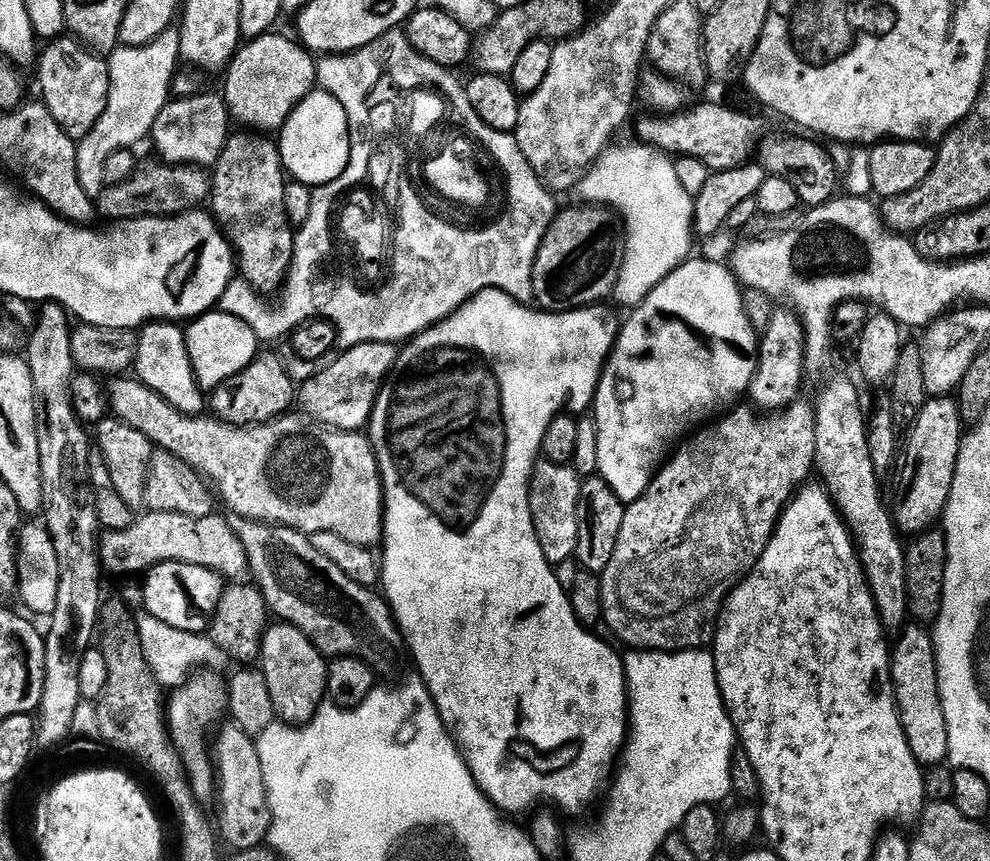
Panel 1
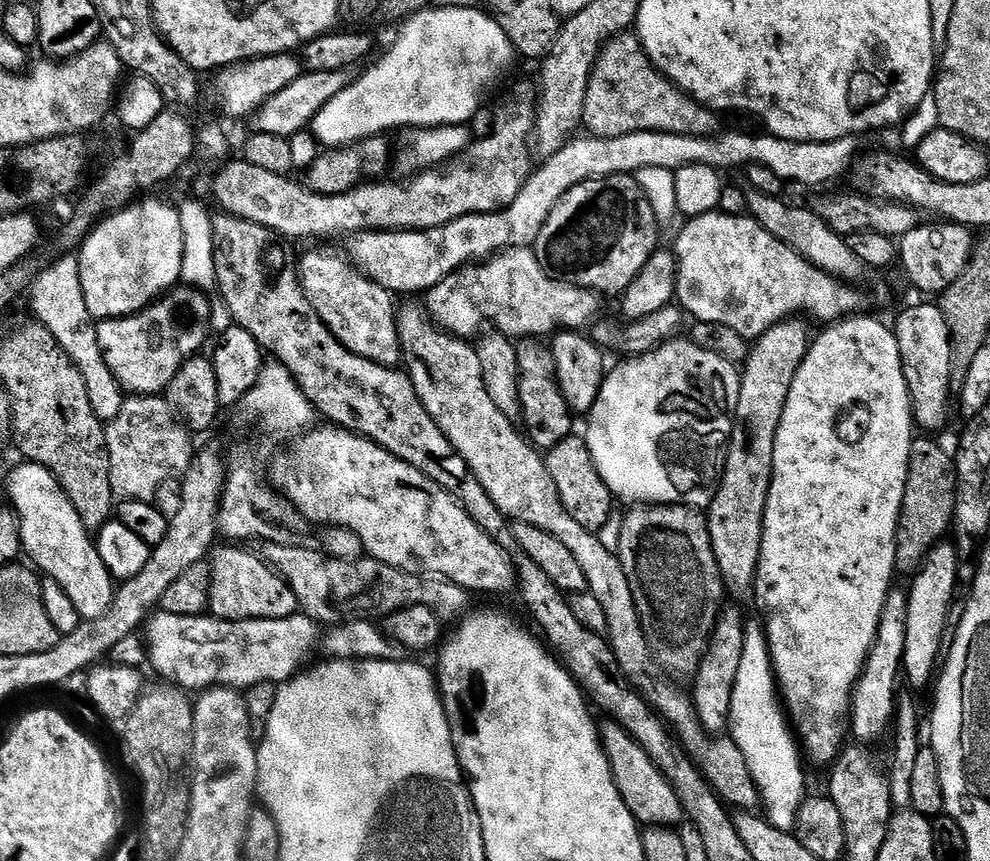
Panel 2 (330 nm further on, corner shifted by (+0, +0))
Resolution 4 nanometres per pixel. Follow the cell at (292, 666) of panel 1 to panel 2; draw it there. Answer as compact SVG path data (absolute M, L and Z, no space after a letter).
M244 546L213 547L210 552L210 583L208 585L207 611L219 620L261 620L262 618L286 618L295 616L298 605L288 583L268 564L260 559L255 551L247 552Z

